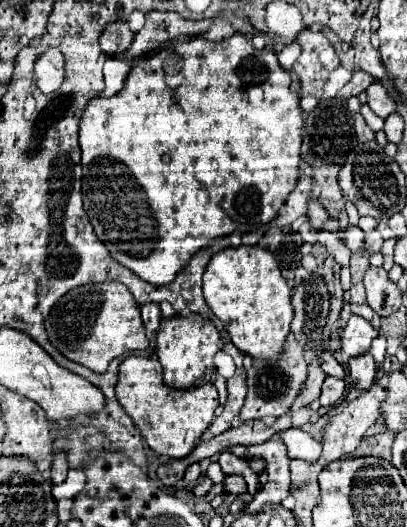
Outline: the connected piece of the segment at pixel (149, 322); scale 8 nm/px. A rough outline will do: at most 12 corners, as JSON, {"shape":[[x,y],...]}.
{"shape":[[143,304],[141,316],[147,332],[161,324],[159,304]]}

